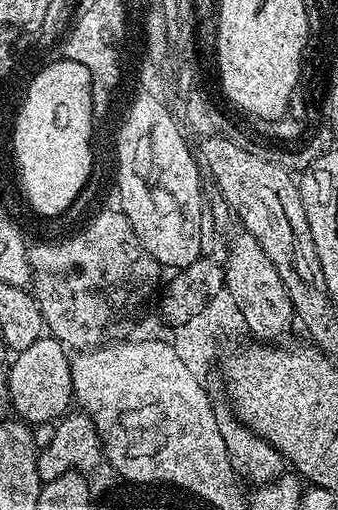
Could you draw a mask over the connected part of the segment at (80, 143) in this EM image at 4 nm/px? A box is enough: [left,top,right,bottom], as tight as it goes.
[17,59,95,218]

